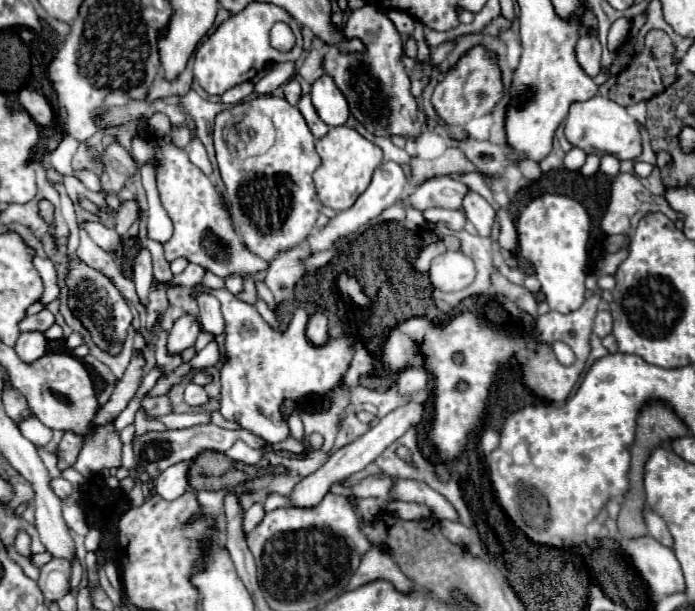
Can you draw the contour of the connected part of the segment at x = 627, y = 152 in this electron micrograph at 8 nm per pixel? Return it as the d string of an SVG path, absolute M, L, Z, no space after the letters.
M596 95L584 103L572 103L566 119L566 139L586 153L610 153L618 159L636 159L642 153L642 125L608 97Z

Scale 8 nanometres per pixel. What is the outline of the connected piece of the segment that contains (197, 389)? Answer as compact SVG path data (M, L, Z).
M188 383L186 389L184 389L184 401L188 405L194 405L194 407L200 407L208 401L208 393L204 391L204 387L200 385L194 385L194 383Z

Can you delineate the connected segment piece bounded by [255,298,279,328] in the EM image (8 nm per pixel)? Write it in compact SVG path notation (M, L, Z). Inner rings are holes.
M258 298L255 307L257 309L257 311L259 312L259 314L261 315L261 317L273 328L278 328L279 327L279 323L278 320L276 318L275 312L272 311L267 305L266 303L263 301L262 298Z

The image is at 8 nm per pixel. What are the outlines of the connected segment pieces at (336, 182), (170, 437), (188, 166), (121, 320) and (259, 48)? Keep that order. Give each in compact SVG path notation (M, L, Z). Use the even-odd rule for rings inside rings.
M332 127L326 137L316 141L316 153L320 155L322 163L314 171L314 185L316 193L322 205L332 207L334 211L344 211L354 205L354 201L360 197L360 193L366 191L370 185L374 169L382 161L380 147L366 141L362 135L358 135L350 127Z
M212 423L206 425L194 425L194 427L186 427L186 429L176 429L176 431L164 431L164 433L144 433L142 437L138 437L134 441L134 455L136 455L136 463L142 465L150 477L158 477L168 465L174 465L176 461L184 461L188 457L196 457L204 451L218 451L218 453L226 453L238 439L244 439L244 443L248 443L254 449L264 449L268 447L268 443L262 437L256 437L254 433L246 431L246 429L238 429L238 431L228 431L222 427L216 427Z
M134 137L132 155L140 165L144 163L154 165L162 207L166 209L166 213L170 215L174 223L174 235L168 243L163 245L164 256L168 262L176 257L186 257L188 261L200 265L202 269L222 279L230 275L246 277L250 273L268 269L270 263L250 253L246 245L240 241L216 185L210 181L208 175L204 175L196 165L190 163L188 155L182 149L174 147L172 143L166 143L166 145L158 143L156 147L152 147L142 137Z
M72 229L70 239L68 239L68 255L70 255L70 267L68 267L68 287L70 287L70 297L68 305L70 309L82 319L86 329L90 331L92 339L96 345L110 353L118 353L122 349L122 343L126 339L126 331L132 325L132 311L122 299L122 295L116 291L116 287L98 271L90 269L86 263L76 259L76 247L78 247L78 231Z
M252 3L244 11L226 19L194 53L194 77L208 95L222 95L238 83L252 81L258 71L272 63L296 61L302 55L302 33L296 19L282 7L272 3ZM284 21L296 35L296 45L292 51L282 53L270 45L270 29L274 23Z

